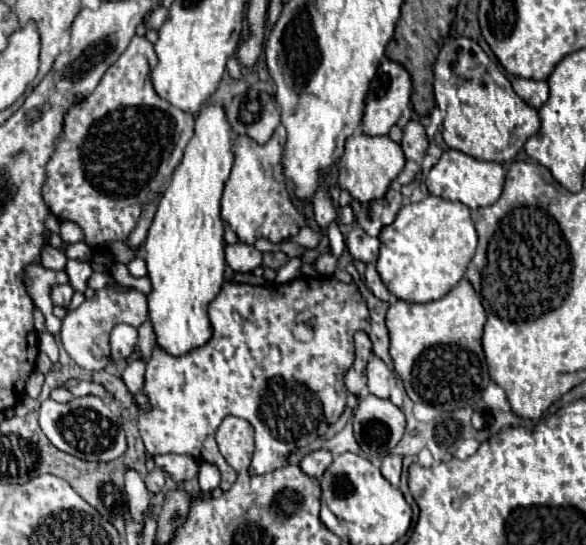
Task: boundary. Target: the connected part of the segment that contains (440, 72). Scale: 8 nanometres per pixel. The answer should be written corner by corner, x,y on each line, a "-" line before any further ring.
466,37
448,39
434,65
434,95
444,115
444,141
480,161
512,161
526,139
540,129
538,111
526,105
512,89
500,67
484,49

